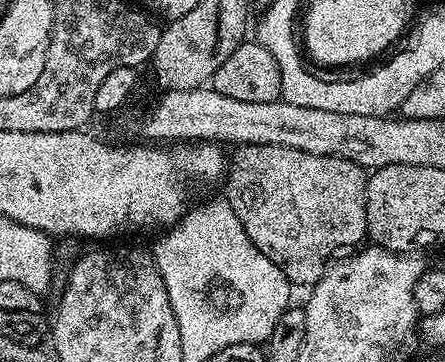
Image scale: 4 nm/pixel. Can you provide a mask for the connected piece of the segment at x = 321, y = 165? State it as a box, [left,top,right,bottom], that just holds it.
[224,145,368,287]

